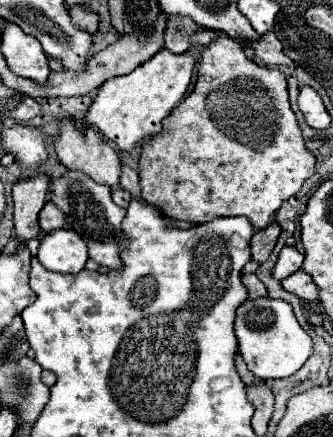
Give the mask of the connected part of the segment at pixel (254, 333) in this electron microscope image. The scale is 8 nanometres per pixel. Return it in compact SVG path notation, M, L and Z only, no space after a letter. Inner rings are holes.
M246 300L236 310L236 336L248 370L262 380L288 378L290 374L296 374L314 352L312 338L302 330L292 312L292 306L284 300Z

